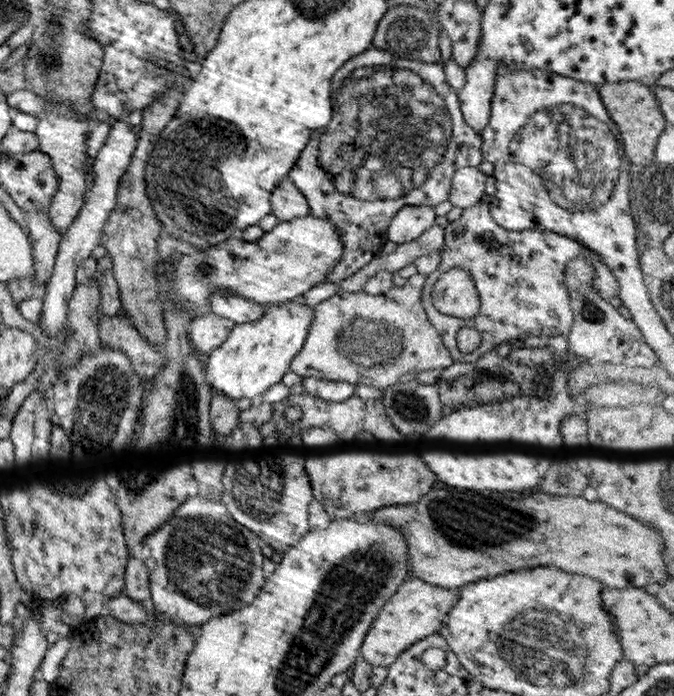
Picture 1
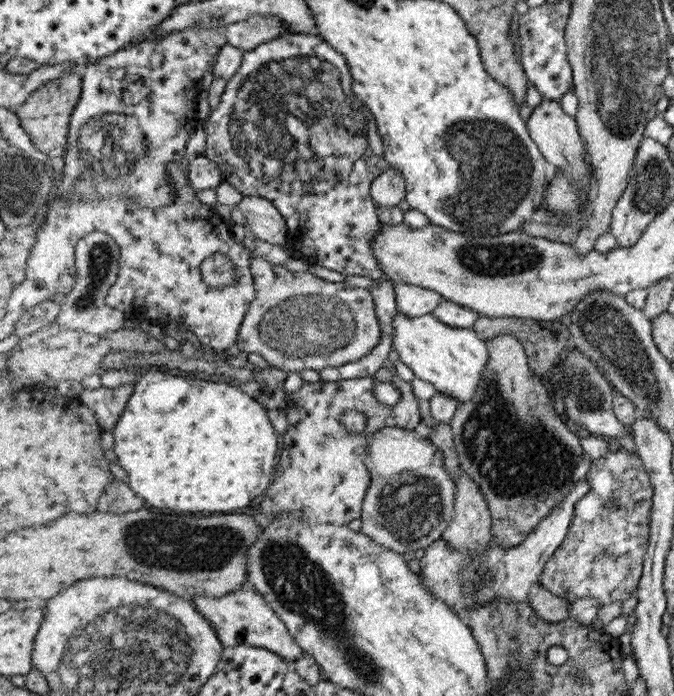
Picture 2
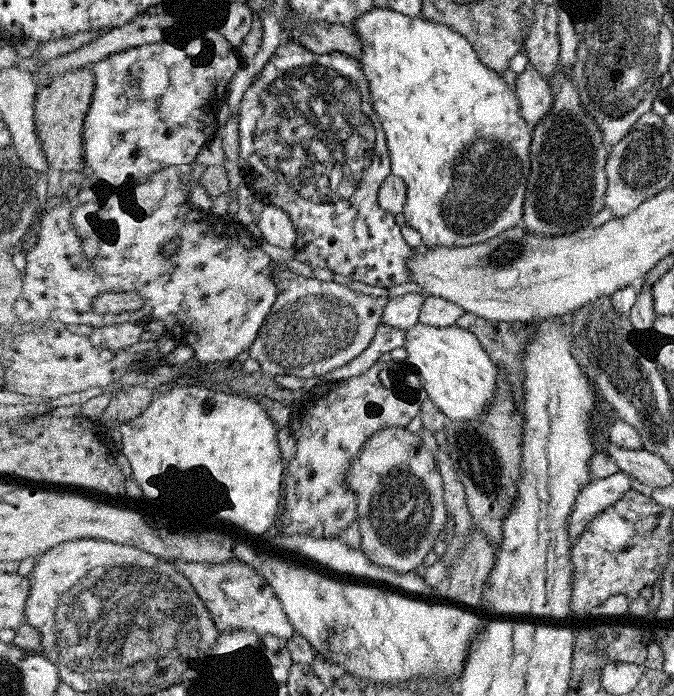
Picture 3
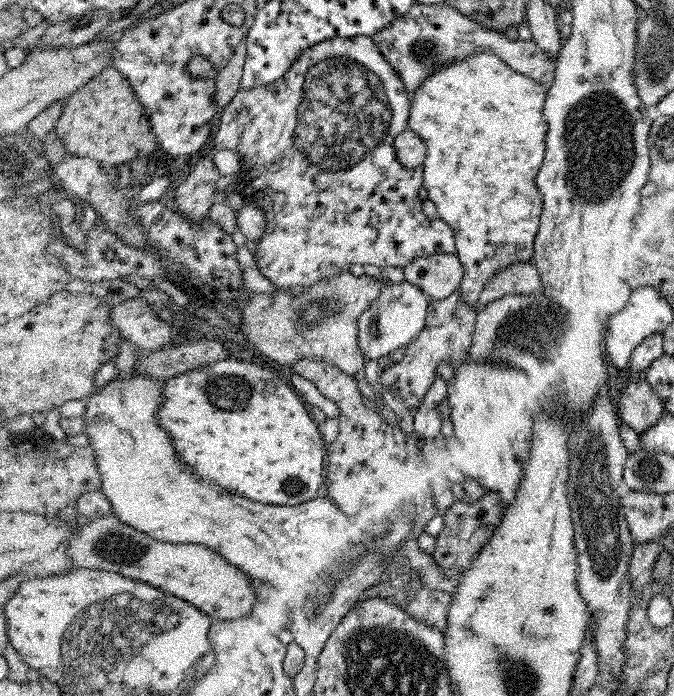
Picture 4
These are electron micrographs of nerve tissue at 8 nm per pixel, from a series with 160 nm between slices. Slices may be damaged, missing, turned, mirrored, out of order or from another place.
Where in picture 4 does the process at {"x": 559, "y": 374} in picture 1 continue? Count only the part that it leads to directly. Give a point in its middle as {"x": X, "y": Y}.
{"x": 247, "y": 431}

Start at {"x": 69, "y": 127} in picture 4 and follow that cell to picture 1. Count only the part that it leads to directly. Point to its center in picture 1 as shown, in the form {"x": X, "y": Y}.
{"x": 632, "y": 106}

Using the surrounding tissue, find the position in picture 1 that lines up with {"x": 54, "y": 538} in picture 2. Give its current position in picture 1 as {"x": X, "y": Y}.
{"x": 618, "y": 515}

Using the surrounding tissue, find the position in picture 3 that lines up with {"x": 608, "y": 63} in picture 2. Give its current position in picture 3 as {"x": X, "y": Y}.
{"x": 601, "y": 52}

